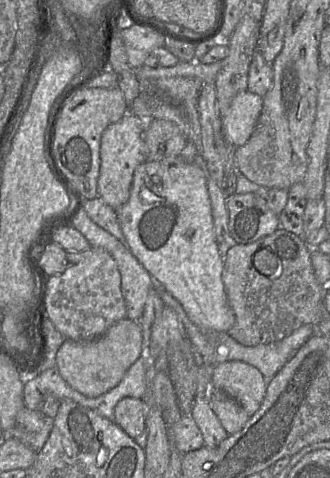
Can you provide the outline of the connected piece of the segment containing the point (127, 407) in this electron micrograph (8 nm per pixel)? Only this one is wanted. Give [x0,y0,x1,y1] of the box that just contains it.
[114,397,148,439]

